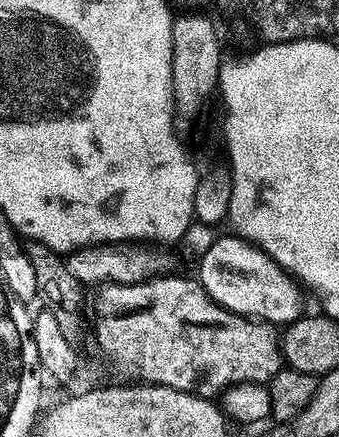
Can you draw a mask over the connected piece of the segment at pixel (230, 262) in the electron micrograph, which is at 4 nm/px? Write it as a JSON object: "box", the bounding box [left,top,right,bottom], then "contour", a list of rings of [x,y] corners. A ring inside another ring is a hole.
{"box":[197,234,304,326],"contour":[[[232,234],[224,235],[216,238],[198,261],[200,264],[197,279],[211,301],[231,312],[262,320],[272,326],[292,324],[304,315],[304,289],[300,281],[255,245]]]}

